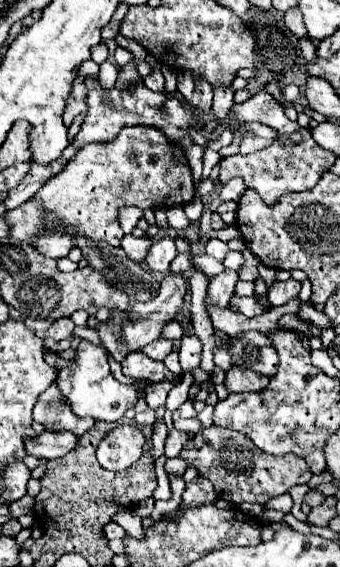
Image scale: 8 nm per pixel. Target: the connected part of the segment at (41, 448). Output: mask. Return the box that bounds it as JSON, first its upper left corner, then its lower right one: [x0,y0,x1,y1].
[27,432,79,458]

